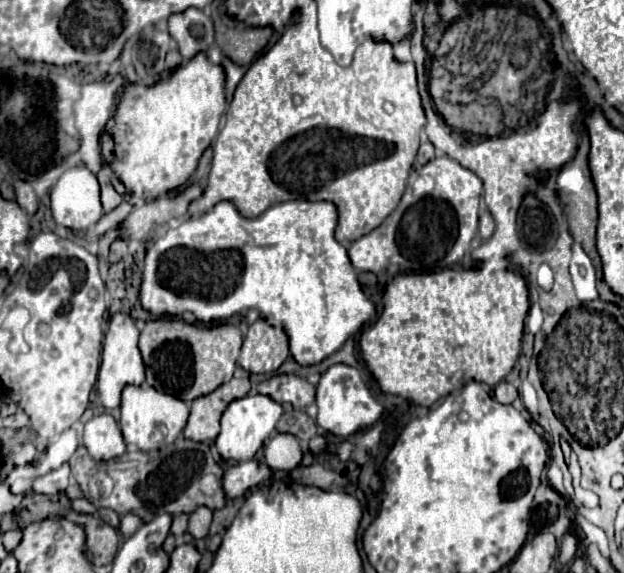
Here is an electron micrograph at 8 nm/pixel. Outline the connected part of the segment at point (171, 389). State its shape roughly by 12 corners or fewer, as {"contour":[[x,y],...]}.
{"contour":[[147,321],[147,385],[185,403],[233,377],[241,329]]}

